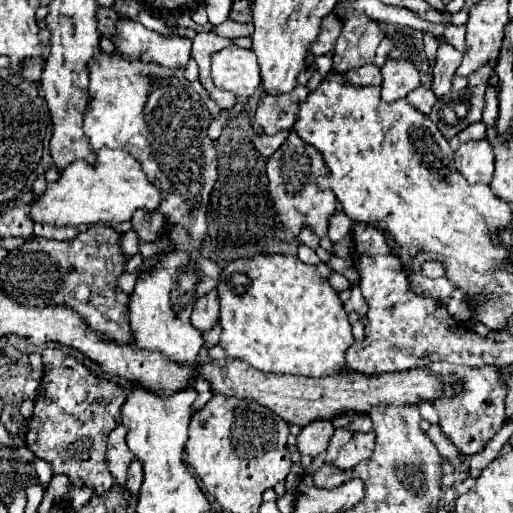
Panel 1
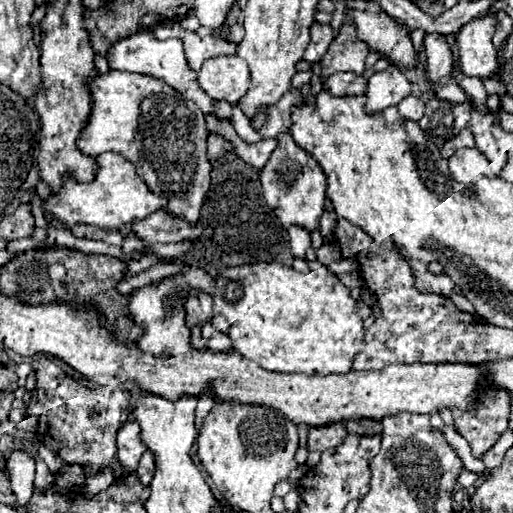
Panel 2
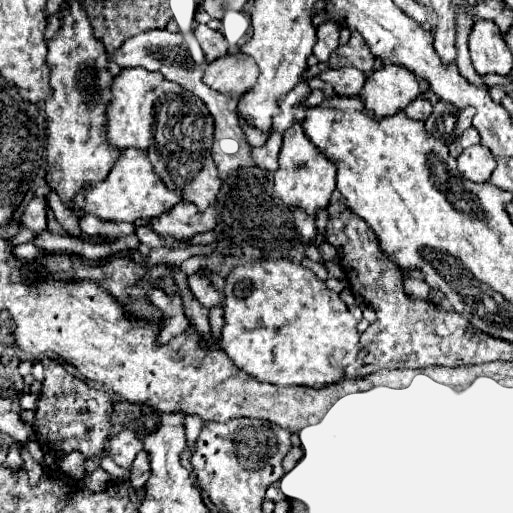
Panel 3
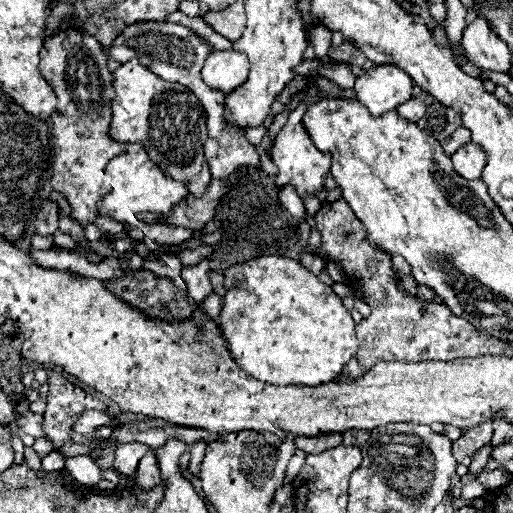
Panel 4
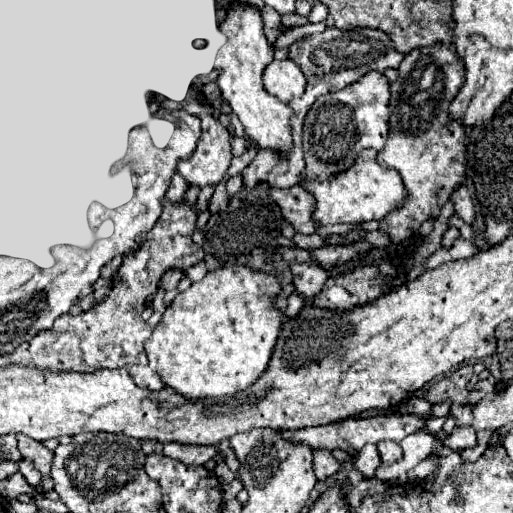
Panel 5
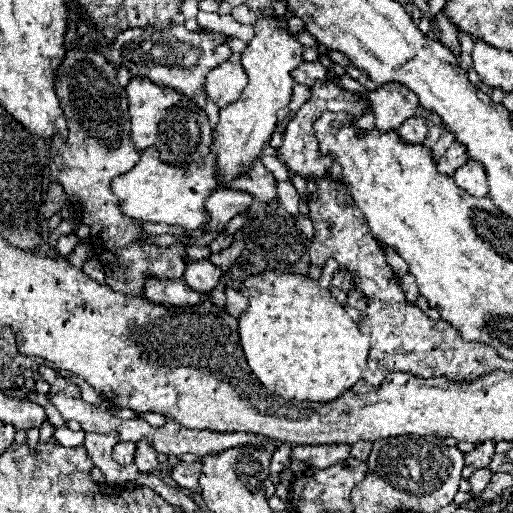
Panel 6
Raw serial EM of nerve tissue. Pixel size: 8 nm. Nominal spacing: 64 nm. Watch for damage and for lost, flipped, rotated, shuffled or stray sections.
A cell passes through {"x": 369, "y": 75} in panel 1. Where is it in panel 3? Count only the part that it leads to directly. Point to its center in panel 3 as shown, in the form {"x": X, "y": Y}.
{"x": 346, "y": 82}

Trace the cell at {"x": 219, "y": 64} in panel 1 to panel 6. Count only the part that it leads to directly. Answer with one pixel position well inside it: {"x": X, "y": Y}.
{"x": 226, "y": 84}

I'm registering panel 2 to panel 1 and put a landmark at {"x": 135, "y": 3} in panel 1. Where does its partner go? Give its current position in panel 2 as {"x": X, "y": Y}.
{"x": 126, "y": 8}

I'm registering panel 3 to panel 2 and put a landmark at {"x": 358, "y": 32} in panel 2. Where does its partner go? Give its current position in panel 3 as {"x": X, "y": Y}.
{"x": 367, "y": 27}

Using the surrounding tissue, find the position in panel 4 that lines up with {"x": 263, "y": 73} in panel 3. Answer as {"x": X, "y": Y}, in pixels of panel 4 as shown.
{"x": 258, "y": 66}

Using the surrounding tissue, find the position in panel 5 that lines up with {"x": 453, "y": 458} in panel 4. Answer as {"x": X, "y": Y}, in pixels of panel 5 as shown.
{"x": 54, "y": 465}

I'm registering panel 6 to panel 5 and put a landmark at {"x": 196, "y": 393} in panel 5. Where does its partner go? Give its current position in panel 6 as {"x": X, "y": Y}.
{"x": 316, "y": 393}

